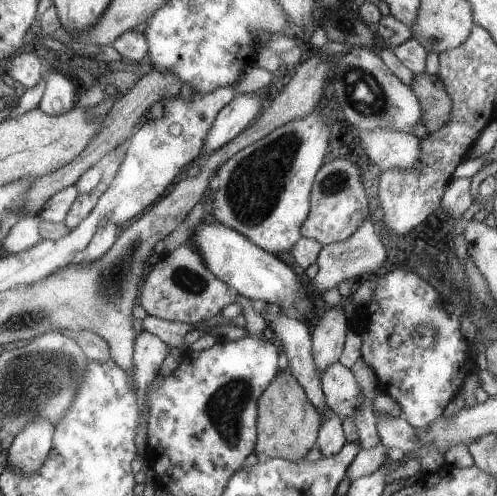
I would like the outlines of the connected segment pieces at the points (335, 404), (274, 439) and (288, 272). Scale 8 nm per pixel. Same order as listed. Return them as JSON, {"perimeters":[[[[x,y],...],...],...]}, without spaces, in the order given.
{"perimeters":[[[[340,362],[331,364],[321,374],[321,381],[327,403],[335,414],[355,420],[355,414],[366,398],[351,369]]],[[[284,369],[273,378],[258,400],[257,407],[260,412],[257,416],[257,449],[254,454],[259,462],[275,458],[294,462],[304,460],[304,456],[315,447],[318,428],[321,428],[324,418],[290,369]]],[[[202,221],[188,242],[201,252],[209,269],[242,296],[252,299],[256,304],[274,305],[274,309],[296,317],[310,312],[310,300],[306,296],[308,290],[302,286],[292,268],[279,256],[253,243],[246,235],[222,223],[208,224]]]]}

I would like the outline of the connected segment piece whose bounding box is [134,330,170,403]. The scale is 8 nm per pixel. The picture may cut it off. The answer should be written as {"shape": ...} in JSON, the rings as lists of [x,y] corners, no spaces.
{"shape":[[[148,331],[138,334],[136,350],[134,353],[135,378],[138,402],[145,402],[145,394],[152,385],[153,380],[160,374],[160,368],[165,358],[169,356],[168,346],[161,338]]]}

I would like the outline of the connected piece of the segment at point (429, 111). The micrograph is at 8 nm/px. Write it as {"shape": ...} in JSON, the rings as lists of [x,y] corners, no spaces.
{"shape":[[[422,71],[413,76],[410,88],[417,94],[422,109],[421,122],[428,133],[449,121],[453,102],[440,77]]]}

